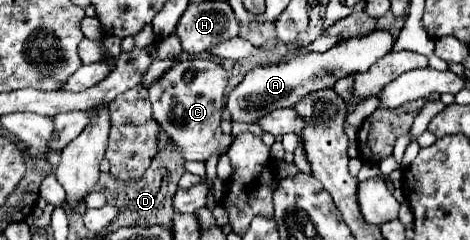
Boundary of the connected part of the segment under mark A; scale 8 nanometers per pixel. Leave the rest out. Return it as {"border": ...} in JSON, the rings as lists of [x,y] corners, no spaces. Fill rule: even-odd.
{"border":[[[372,31],[364,37],[344,39],[324,53],[308,51],[304,55],[290,57],[288,61],[282,61],[282,63],[276,63],[276,65],[256,67],[230,93],[230,97],[226,101],[226,111],[230,113],[232,121],[254,123],[258,117],[262,117],[270,109],[292,107],[296,101],[300,101],[304,95],[308,95],[312,91],[318,91],[318,89],[324,89],[324,87],[334,87],[336,79],[342,79],[350,73],[368,71],[380,57],[390,53],[394,41],[396,39],[388,31]]]}

